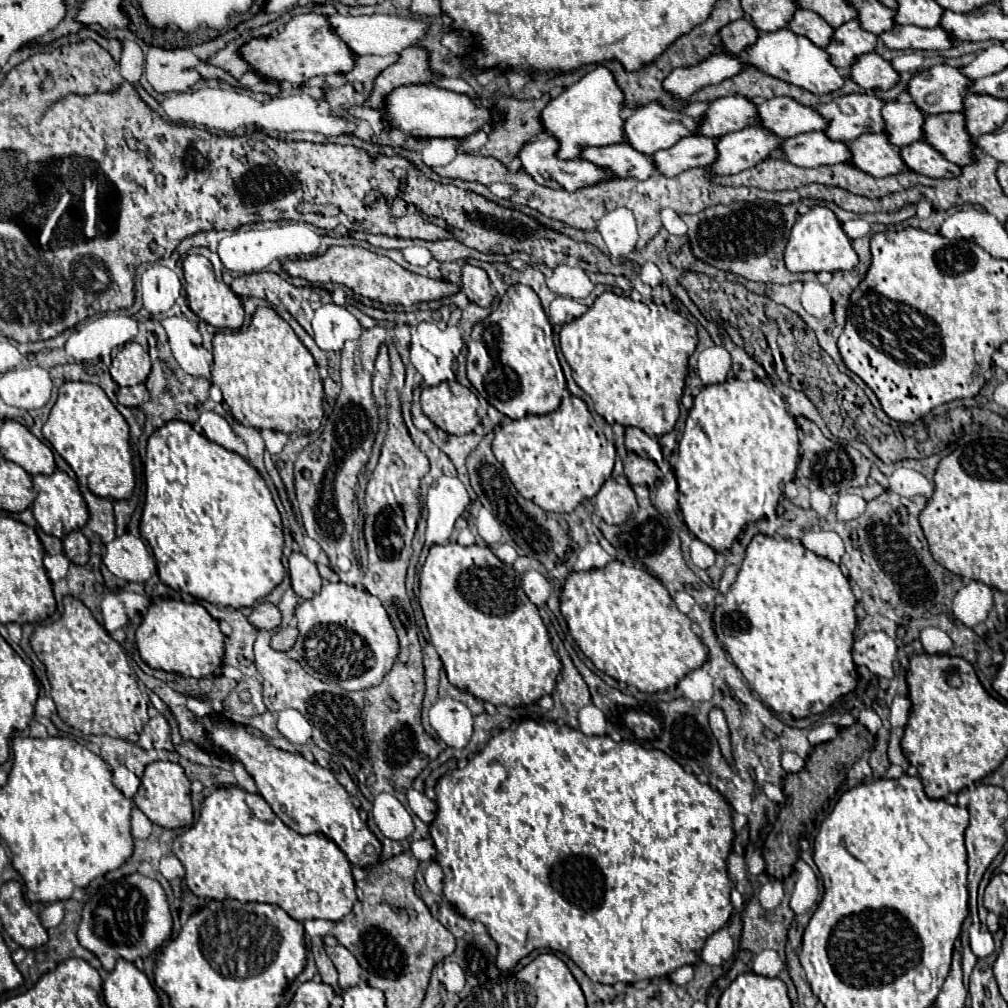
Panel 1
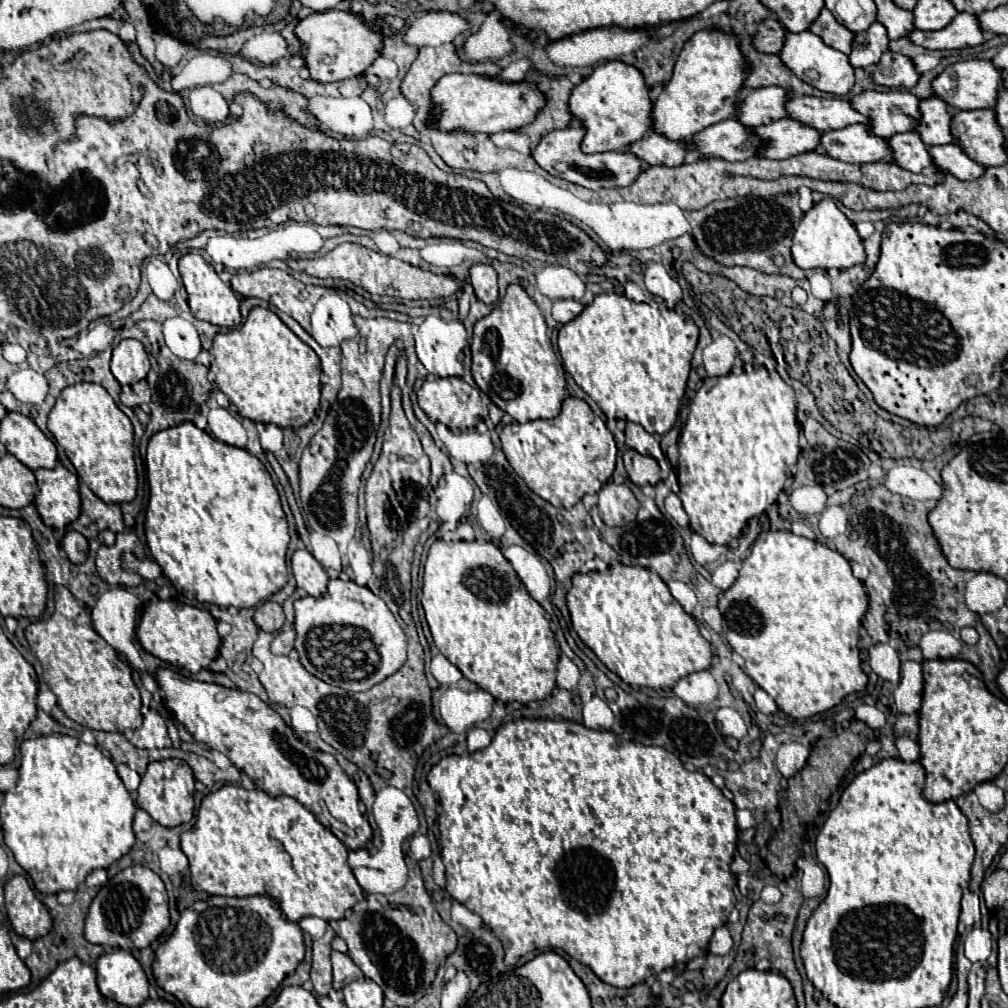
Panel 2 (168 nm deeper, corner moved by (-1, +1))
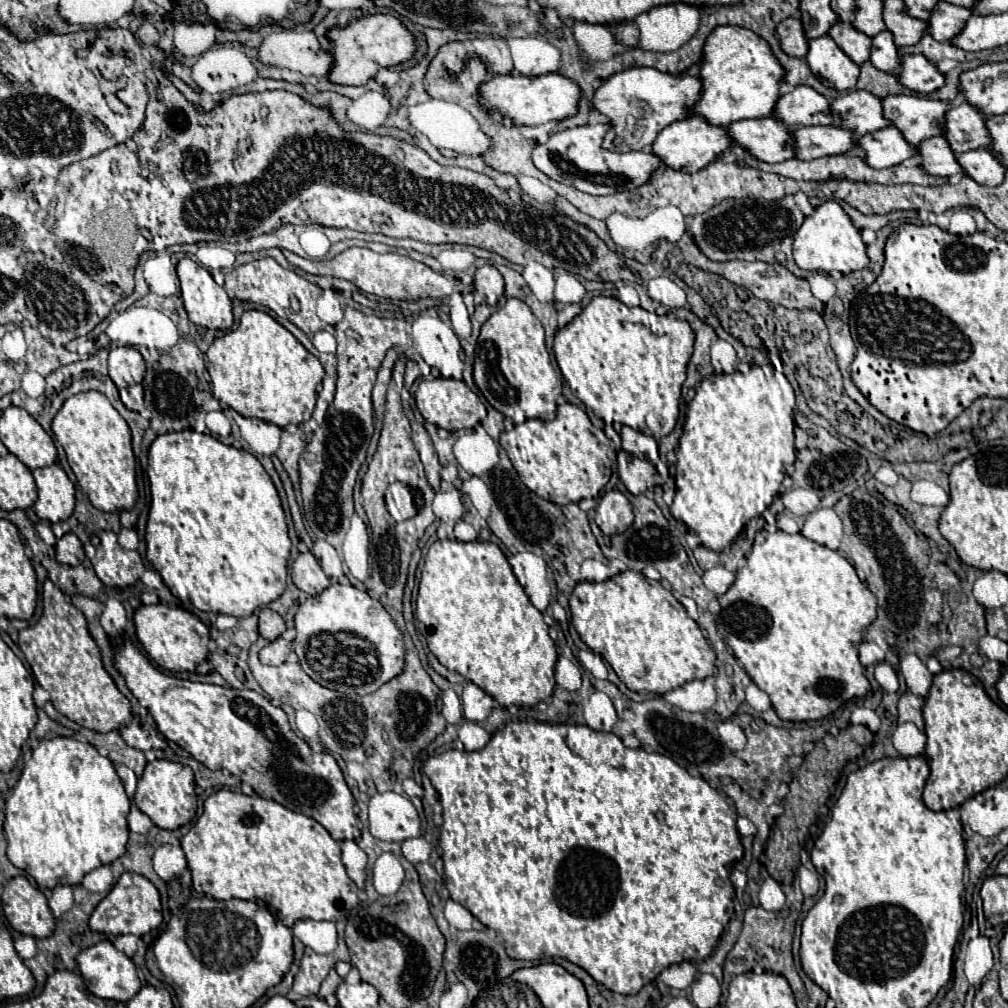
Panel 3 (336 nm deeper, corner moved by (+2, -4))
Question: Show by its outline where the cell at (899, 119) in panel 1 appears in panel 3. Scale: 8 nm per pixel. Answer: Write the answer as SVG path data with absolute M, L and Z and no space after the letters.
M964 101L946 113L946 139L960 155L972 149L990 147L990 131L986 131L986 115L972 103Z

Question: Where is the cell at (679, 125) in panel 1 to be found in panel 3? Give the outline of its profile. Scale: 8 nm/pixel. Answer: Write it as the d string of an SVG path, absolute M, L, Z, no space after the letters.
M730 25L716 27L706 39L702 63L700 79L704 89L702 99L694 107L698 115L704 115L714 125L728 127L734 121L762 119L774 113L786 69L774 57L770 45L754 31Z

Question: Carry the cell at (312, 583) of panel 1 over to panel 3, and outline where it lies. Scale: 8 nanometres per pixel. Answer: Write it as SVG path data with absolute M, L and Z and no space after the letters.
M310 551L300 553L296 557L292 565L292 581L298 589L302 589L308 595L318 595L330 585L330 579L326 577L320 563L316 561L316 557Z

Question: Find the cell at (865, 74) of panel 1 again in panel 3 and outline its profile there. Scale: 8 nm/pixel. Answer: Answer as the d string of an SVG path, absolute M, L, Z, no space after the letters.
M924 55L904 57L898 79L904 87L908 87L916 93L932 93L944 85L944 75Z

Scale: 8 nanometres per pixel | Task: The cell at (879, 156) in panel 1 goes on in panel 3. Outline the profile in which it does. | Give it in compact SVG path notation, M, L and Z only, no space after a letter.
M930 137L924 139L918 145L920 157L922 157L922 167L936 177L952 177L960 175L962 167L956 159L956 153L952 151L948 139L944 137Z

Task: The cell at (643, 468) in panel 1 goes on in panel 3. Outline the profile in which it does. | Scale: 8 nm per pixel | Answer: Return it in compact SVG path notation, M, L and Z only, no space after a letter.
M628 451L618 453L618 475L632 495L642 495L658 485L658 471L650 461L642 461Z

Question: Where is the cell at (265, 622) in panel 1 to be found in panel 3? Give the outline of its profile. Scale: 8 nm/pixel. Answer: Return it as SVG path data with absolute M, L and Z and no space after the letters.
M264 607L264 609L260 611L258 629L260 629L260 635L262 635L264 639L274 641L274 639L282 637L282 633L286 631L286 623L284 623L284 619L282 619L276 611Z

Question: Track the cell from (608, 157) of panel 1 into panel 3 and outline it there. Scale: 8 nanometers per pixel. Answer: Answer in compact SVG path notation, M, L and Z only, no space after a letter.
M694 115L694 117L688 117L684 121L678 121L678 123L672 123L670 127L662 129L652 145L652 151L672 169L680 169L680 171L686 171L686 173L694 173L694 171L700 171L704 167L708 167L710 163L714 163L716 159L720 159L720 155L734 147L734 139L730 139L730 131L728 127L718 127L718 125L712 125L708 123L702 115Z

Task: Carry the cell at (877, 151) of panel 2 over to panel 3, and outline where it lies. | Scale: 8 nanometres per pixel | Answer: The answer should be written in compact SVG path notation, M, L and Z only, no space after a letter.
M894 125L858 137L858 147L864 151L866 163L874 169L900 165L902 161L918 155L918 147L908 143Z

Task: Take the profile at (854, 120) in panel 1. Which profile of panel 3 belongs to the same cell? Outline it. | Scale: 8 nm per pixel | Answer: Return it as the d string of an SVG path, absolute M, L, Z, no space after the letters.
M890 95L884 99L884 115L906 135L906 139L918 145L922 139L944 135L946 133L946 111L950 109L948 101L936 101L918 95Z

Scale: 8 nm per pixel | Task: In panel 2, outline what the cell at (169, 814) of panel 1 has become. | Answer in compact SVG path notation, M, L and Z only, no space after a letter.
M177 758L149 762L137 790L137 806L143 808L161 826L179 826L193 818L193 772Z

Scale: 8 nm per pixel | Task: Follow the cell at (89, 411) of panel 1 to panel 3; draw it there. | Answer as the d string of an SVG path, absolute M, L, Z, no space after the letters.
M86 391L66 399L52 421L52 431L68 455L68 463L92 505L102 511L132 509L138 499L136 461L128 423L100 391Z

